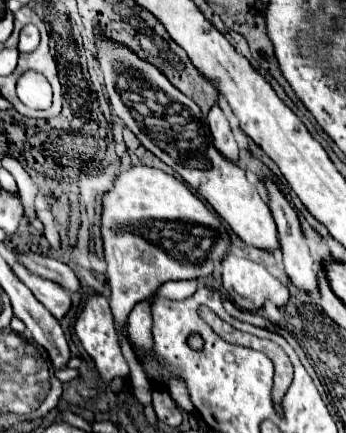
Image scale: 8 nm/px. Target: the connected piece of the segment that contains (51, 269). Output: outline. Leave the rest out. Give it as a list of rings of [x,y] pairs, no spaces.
[[[18,250],[16,254],[16,260],[30,272],[42,276],[42,278],[48,278],[60,286],[64,286],[64,290],[68,292],[76,292],[78,290],[78,278],[74,276],[72,268],[54,260],[54,258],[48,258],[48,256],[42,256],[42,254],[32,254],[32,252],[22,252]]]

